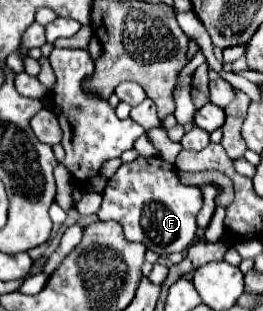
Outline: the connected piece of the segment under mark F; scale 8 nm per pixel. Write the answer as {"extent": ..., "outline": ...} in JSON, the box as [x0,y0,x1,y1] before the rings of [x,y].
{"extent":[98,158,202,254],"outline":[[[138,158],[132,164],[122,164],[104,188],[104,200],[98,210],[100,220],[116,220],[124,228],[124,236],[132,242],[142,242],[156,254],[184,252],[196,236],[196,214],[202,208],[202,192],[198,186],[184,186],[178,182],[176,170],[162,158]]]}

